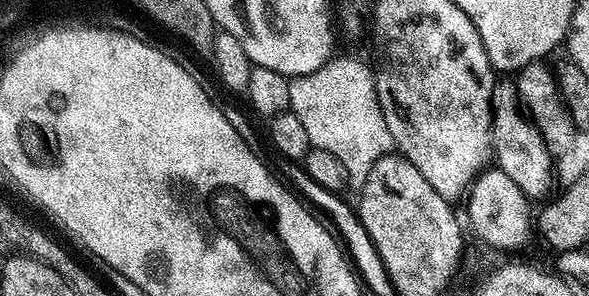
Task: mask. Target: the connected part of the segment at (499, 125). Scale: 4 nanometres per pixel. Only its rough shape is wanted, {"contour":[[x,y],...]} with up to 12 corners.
{"contour":[[510,78],[493,85],[494,162],[536,201],[551,162]]}

